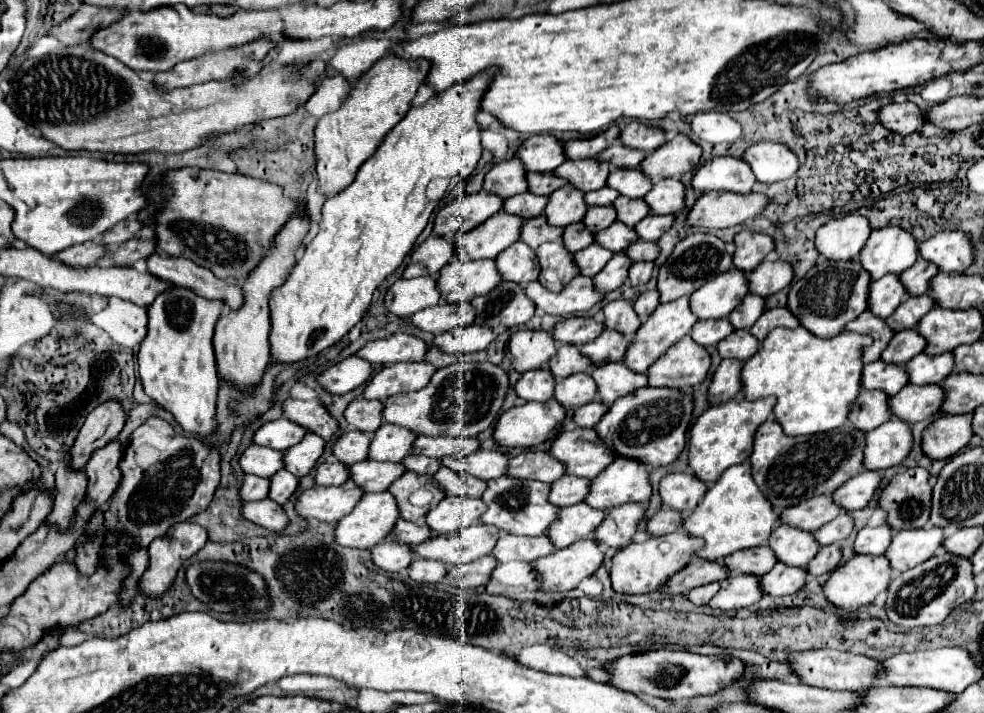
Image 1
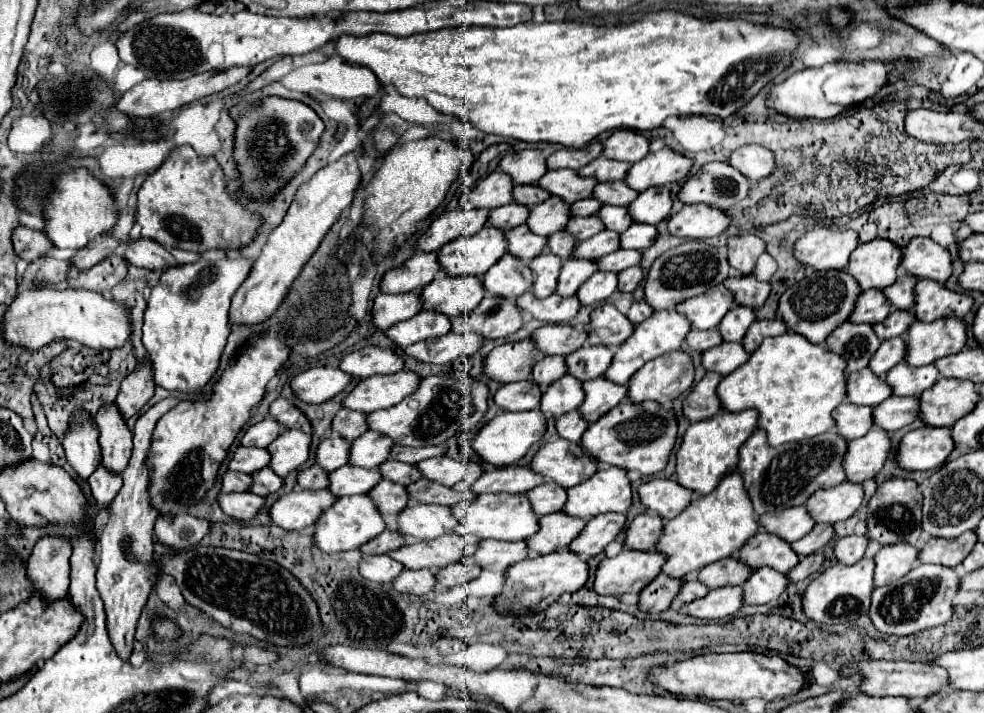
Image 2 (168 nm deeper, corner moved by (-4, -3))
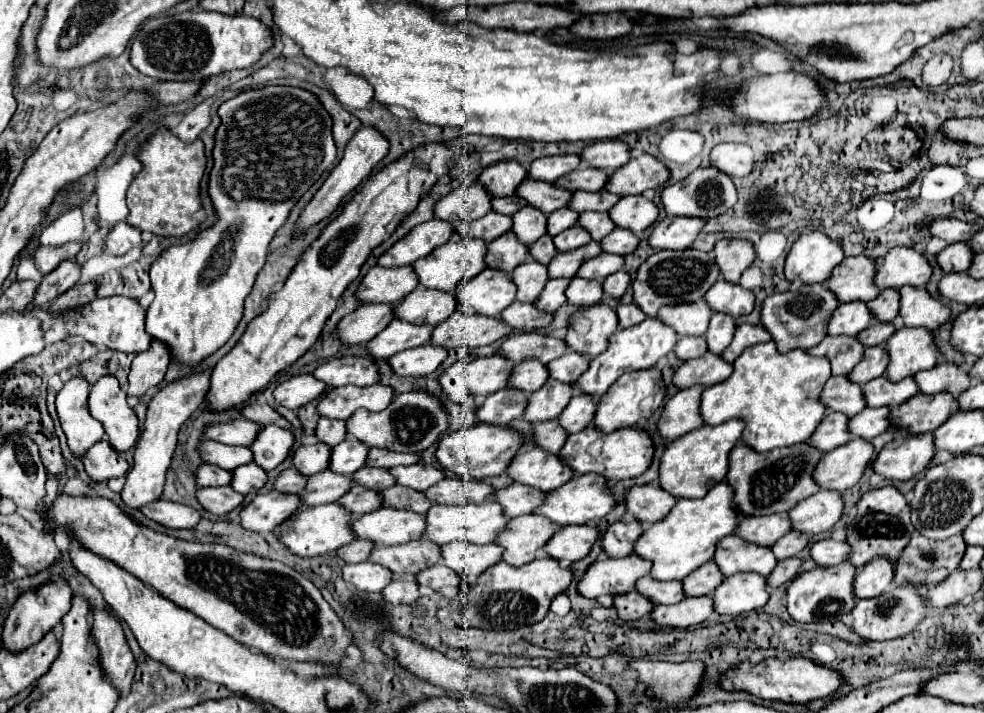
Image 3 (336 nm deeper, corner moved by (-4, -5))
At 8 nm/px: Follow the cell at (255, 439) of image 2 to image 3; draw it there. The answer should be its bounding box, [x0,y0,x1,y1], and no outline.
[204,419,260,447]

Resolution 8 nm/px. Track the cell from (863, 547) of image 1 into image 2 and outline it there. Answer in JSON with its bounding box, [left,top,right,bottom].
[834,535,870,565]

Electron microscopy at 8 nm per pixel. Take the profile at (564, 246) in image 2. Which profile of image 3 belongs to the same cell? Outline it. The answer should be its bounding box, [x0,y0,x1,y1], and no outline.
[528,235,556,265]

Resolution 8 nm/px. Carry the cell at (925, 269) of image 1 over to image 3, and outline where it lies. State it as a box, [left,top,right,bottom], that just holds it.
[868,289,900,323]

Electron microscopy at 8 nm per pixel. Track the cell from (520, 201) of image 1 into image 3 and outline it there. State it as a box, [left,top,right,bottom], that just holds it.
[456,211,512,241]

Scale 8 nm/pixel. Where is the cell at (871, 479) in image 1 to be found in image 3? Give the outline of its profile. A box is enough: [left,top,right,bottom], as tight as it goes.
[788,489,844,535]

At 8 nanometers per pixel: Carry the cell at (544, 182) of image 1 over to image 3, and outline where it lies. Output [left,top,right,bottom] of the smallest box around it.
[492,195,524,215]

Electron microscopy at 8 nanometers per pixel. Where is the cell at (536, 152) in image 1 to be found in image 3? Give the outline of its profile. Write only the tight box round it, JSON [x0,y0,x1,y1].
[478,161,526,197]

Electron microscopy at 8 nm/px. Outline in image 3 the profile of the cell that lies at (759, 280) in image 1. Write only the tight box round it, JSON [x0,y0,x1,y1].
[704,279,754,317]

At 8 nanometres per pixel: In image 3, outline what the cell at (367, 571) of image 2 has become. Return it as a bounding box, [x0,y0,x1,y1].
[342,561,392,593]

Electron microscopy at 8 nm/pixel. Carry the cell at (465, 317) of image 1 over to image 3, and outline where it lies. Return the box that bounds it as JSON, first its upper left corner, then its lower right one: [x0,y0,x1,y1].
[368,319,432,359]

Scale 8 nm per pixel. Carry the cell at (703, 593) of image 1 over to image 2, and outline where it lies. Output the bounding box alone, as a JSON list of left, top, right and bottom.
[678,579,710,603]

